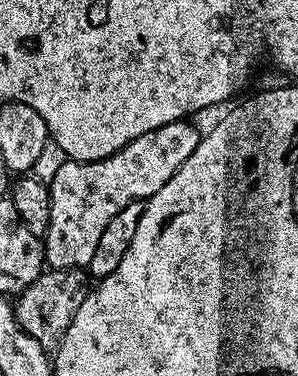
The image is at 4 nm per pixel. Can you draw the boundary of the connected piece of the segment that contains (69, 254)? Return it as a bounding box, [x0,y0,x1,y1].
[42,121,201,269]

